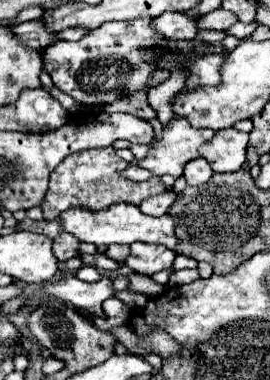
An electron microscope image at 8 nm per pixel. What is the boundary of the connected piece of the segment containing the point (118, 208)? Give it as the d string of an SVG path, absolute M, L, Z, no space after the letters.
M116 203L110 205L106 209L86 209L86 207L72 207L68 211L64 211L58 219L54 221L32 221L32 219L24 219L18 227L20 231L32 231L32 233L42 233L50 239L54 239L56 235L60 235L62 231L72 233L76 239L80 241L92 241L94 245L112 245L112 243L124 243L124 245L132 245L136 241L142 243L160 243L166 245L168 249L176 249L178 241L176 241L176 233L174 233L174 219L170 215L162 215L162 217L148 217L144 213L140 213L138 207L128 205L128 203Z

